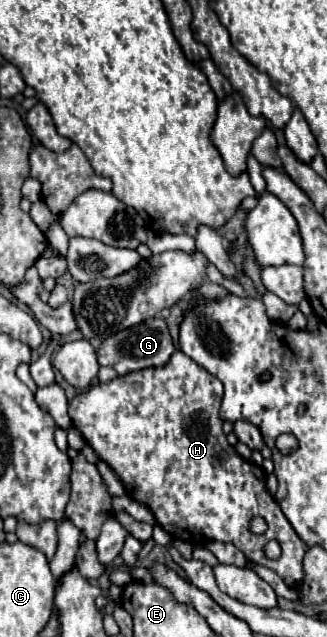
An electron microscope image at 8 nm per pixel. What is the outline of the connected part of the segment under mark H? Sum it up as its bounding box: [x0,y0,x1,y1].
[68,349,308,589]

